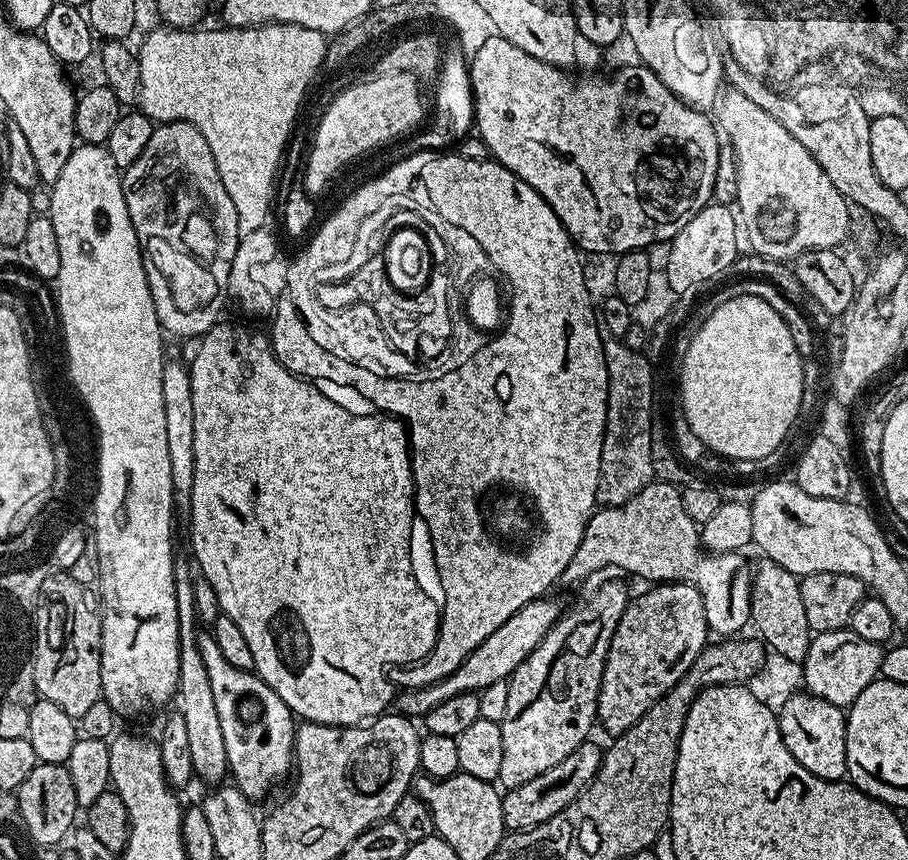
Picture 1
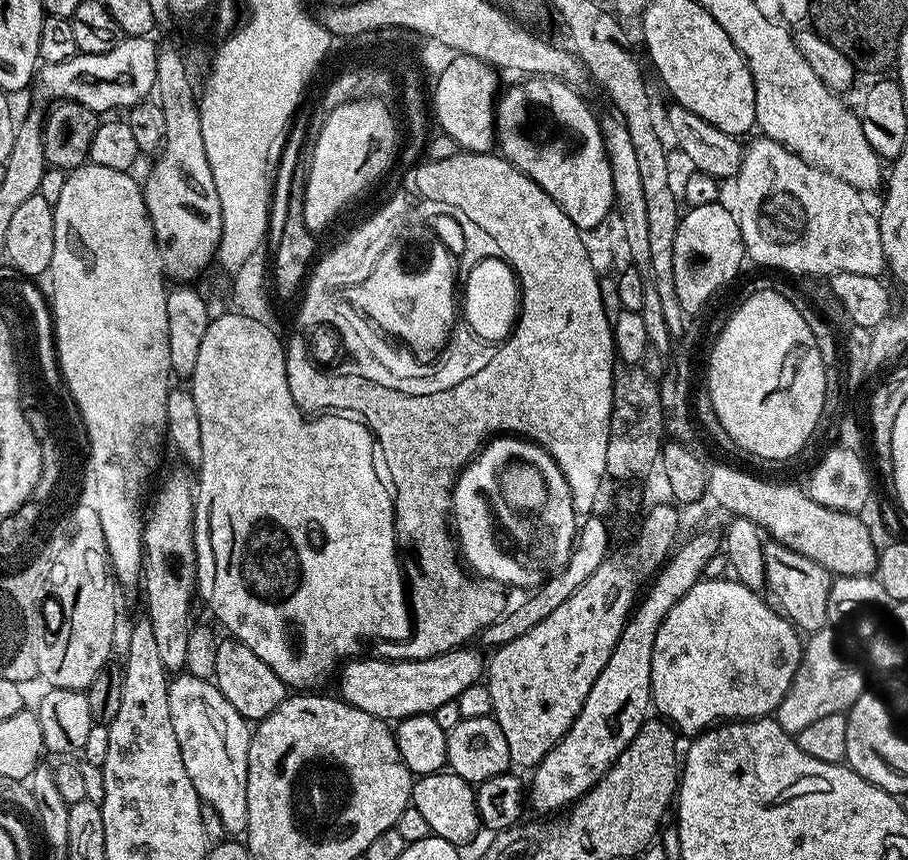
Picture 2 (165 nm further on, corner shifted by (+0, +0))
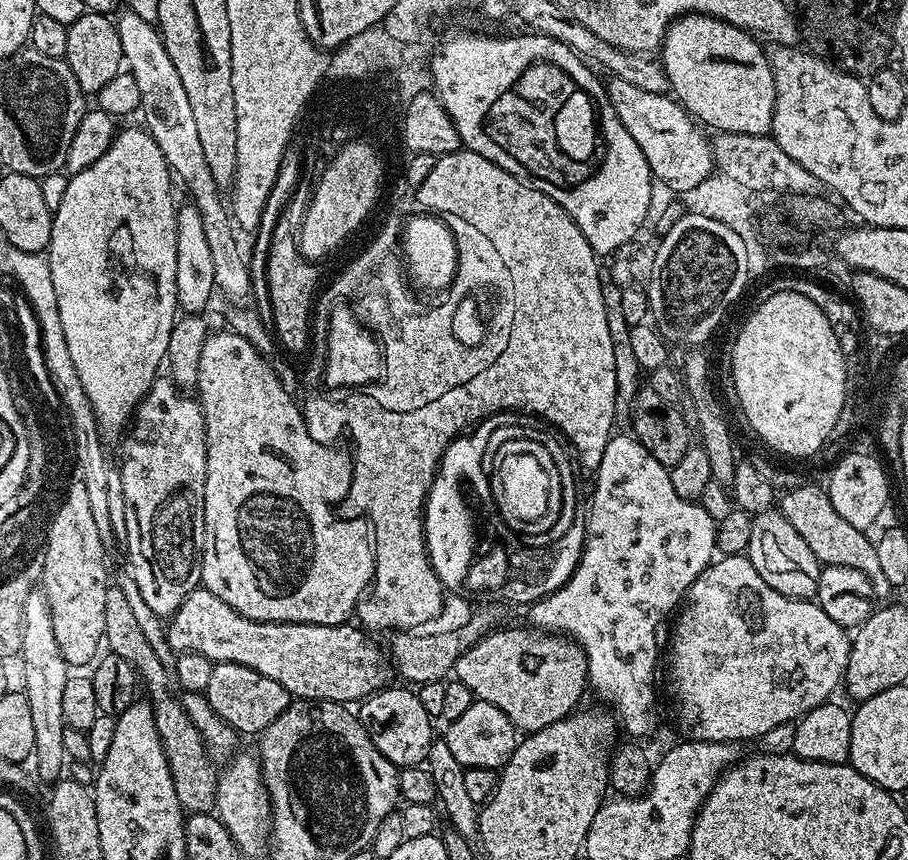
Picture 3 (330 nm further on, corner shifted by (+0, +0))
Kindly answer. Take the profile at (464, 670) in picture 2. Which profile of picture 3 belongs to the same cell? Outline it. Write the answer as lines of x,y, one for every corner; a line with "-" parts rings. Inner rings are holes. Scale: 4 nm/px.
204,587
195,588
182,602
182,606
174,613
166,624
168,645
173,653
197,652
218,664
237,664
250,670
258,670
258,674
266,674
266,678
274,678
278,686
288,692
289,697
302,700
333,700
345,706
363,702
382,688
389,687
390,660
380,653
376,644
367,640
363,627
352,622
343,624
266,624
262,620
251,620
238,610
226,606
222,598
210,594

